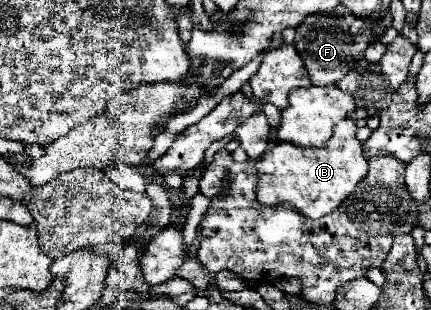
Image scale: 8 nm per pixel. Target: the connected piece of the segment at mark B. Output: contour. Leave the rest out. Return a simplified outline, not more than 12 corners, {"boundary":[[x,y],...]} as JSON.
{"boundary":[[355,120],[331,144],[275,144],[255,164],[259,204],[313,220],[367,176]]}

